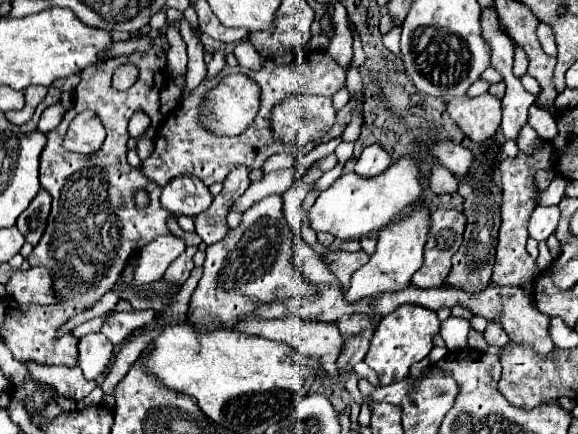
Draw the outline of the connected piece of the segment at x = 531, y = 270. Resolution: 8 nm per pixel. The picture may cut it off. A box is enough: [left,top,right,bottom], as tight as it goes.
[491,148,555,286]

